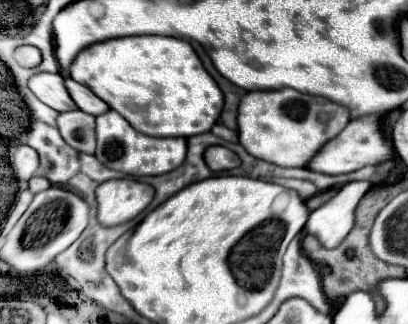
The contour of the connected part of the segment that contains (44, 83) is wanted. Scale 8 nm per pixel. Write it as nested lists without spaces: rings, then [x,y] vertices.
[[[49,72],[35,74],[29,80],[29,88],[43,104],[51,106],[57,112],[67,112],[67,110],[77,108],[77,104],[73,104],[73,98],[69,96],[69,92],[63,84],[61,74],[49,74]]]

